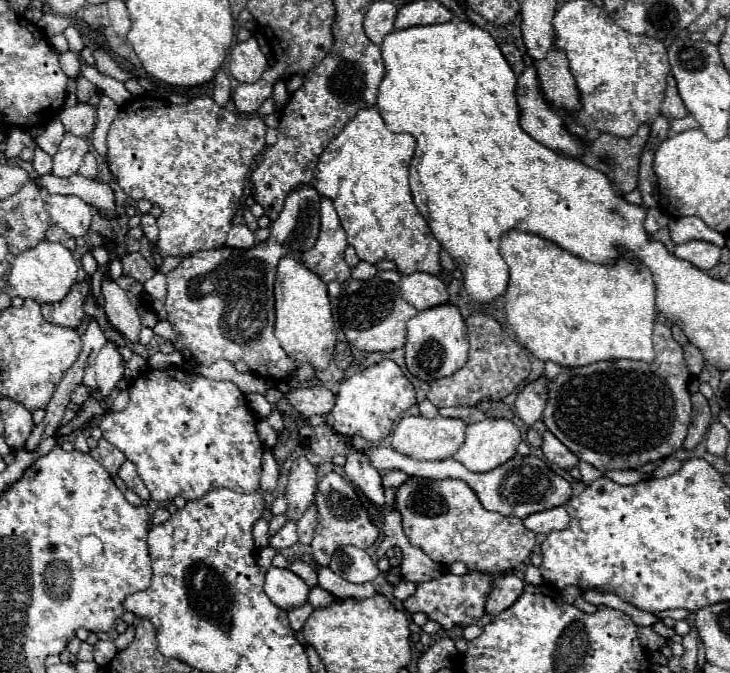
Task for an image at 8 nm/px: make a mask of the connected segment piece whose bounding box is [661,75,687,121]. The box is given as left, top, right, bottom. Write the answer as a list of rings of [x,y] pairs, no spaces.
[[[671,75],[667,77],[667,89],[665,89],[665,99],[661,103],[661,115],[665,115],[669,121],[687,115],[687,109],[685,109],[683,101],[681,101],[681,97],[677,93],[675,79]]]

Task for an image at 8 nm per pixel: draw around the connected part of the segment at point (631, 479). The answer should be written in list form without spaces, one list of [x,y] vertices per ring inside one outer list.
[[[607,471],[605,477],[619,483],[619,485],[635,485],[641,479],[647,479],[647,475],[643,475],[639,471]]]

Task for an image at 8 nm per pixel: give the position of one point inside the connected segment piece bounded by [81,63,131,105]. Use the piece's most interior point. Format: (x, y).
(116, 90)

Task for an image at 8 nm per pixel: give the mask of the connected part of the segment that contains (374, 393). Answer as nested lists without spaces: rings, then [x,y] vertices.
[[[383,359],[379,365],[367,367],[361,373],[355,373],[341,381],[335,407],[331,411],[333,429],[345,437],[361,435],[369,441],[385,439],[397,417],[403,415],[411,405],[415,405],[415,389],[403,371],[389,359]]]

